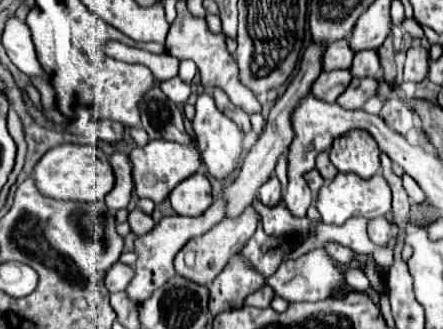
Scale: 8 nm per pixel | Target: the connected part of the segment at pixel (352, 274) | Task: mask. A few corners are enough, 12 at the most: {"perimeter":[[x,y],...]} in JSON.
{"perimeter":[[343,267],[347,285],[357,291],[369,287],[369,279],[361,269]]}

